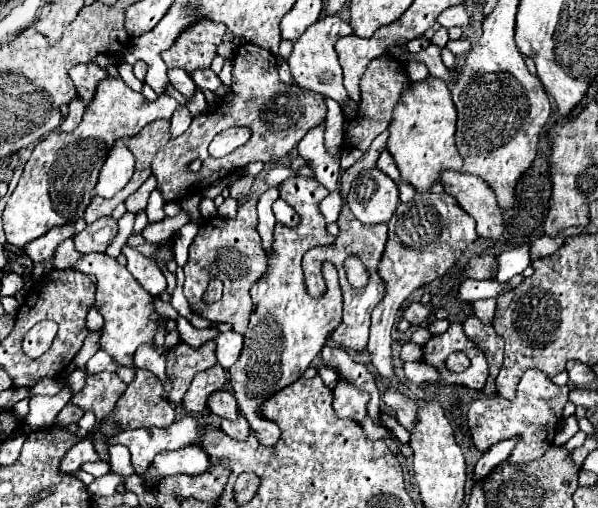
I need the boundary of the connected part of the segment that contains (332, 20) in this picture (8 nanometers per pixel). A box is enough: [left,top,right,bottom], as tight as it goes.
[289,16,359,122]

